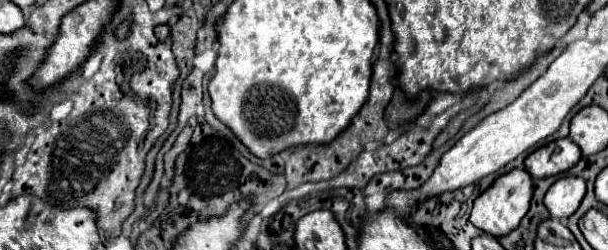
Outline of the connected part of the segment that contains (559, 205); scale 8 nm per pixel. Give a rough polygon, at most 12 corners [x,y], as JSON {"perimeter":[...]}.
{"perimeter":[[559,178],[545,194],[553,218],[569,218],[585,196],[585,180]]}

